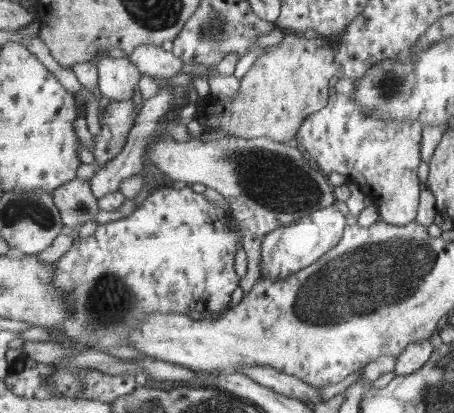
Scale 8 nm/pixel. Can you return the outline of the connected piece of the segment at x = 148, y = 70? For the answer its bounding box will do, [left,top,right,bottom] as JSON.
[129,45,184,81]

